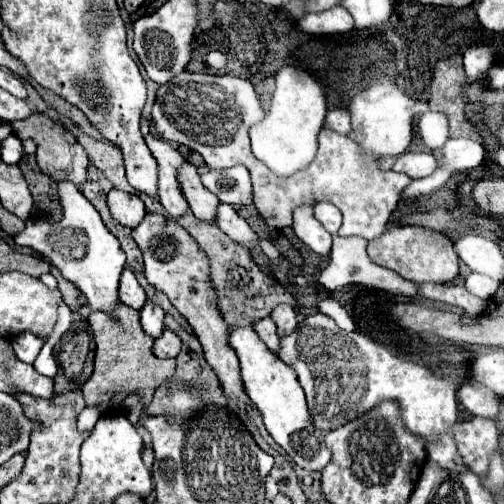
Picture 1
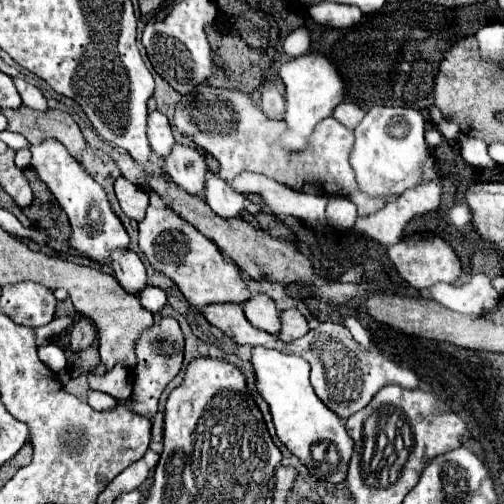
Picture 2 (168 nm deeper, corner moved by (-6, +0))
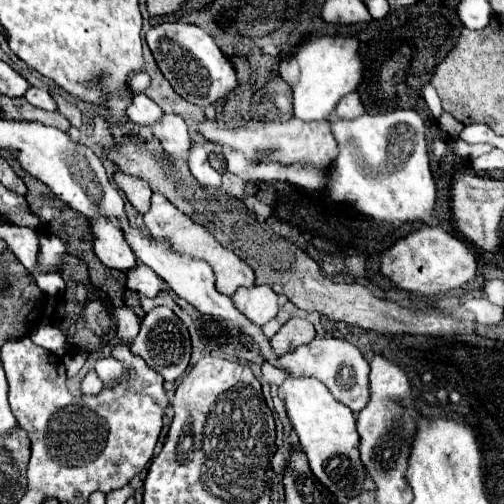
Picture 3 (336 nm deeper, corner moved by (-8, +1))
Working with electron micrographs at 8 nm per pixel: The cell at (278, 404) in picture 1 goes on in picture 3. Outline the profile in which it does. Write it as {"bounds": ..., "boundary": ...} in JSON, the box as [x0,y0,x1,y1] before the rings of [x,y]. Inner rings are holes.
{"bounds":[280,375,366,497],"boundary":[[[288,375],[284,383],[280,385],[280,391],[284,395],[286,411],[292,423],[294,433],[300,439],[300,447],[304,449],[312,473],[336,495],[340,497],[358,497],[362,493],[362,485],[366,479],[366,469],[360,461],[358,453],[358,431],[354,415],[344,403],[336,401],[332,393],[312,377],[294,377]]]}

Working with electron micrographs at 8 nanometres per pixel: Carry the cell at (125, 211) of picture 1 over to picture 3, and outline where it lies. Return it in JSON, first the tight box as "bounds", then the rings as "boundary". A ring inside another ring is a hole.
{"bounds":[114,171,152,213],"boundary":[[[116,171],[114,173],[114,183],[126,195],[126,199],[132,203],[132,207],[138,213],[146,213],[148,211],[152,189],[150,189],[150,185],[144,179],[138,179],[138,177],[126,175],[122,171]]]}

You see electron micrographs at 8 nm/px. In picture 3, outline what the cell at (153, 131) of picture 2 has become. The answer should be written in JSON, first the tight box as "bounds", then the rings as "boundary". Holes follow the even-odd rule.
{"bounds":[128,93,162,127],"boundary":[[[140,93],[140,95],[132,95],[128,117],[142,127],[152,127],[162,117],[162,109],[148,95]]]}

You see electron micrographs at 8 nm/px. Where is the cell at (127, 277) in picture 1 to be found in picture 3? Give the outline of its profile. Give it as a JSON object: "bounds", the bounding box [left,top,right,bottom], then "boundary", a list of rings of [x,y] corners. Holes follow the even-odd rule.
{"bounds":[90,219,136,271],"boundary":[[[94,219],[90,223],[90,231],[94,235],[94,253],[106,267],[126,271],[136,265],[136,255],[124,241],[122,229],[116,227],[110,219]]]}

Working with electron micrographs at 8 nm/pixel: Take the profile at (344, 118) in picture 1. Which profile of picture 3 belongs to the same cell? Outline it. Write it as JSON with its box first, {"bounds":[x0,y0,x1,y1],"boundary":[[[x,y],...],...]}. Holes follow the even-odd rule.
{"bounds":[334,91,364,119],"boundary":[[[354,91],[354,93],[350,93],[348,97],[340,99],[340,103],[336,105],[336,111],[334,111],[334,113],[336,113],[338,117],[342,117],[342,119],[354,119],[354,117],[362,115],[362,113],[364,113],[364,107],[362,107],[362,101],[360,101],[358,93]]]}

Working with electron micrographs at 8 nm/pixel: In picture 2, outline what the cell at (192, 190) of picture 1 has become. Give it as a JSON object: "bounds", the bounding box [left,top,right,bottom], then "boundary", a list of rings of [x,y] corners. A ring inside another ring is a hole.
{"bounds":[164,144,208,198],"boundary":[[[174,144],[170,156],[166,158],[164,172],[188,194],[204,198],[208,168],[204,164],[204,156],[196,148]]]}

